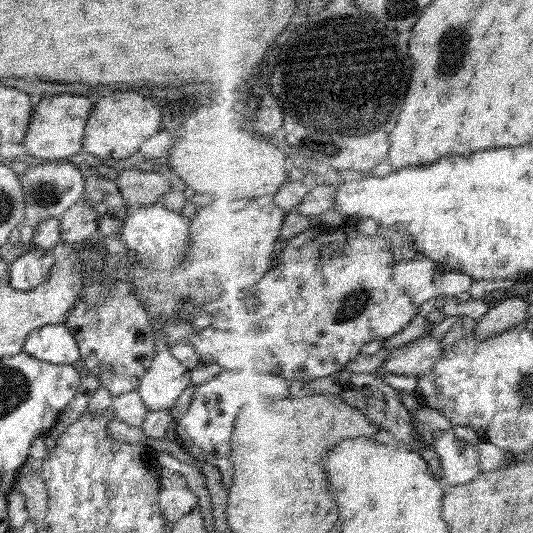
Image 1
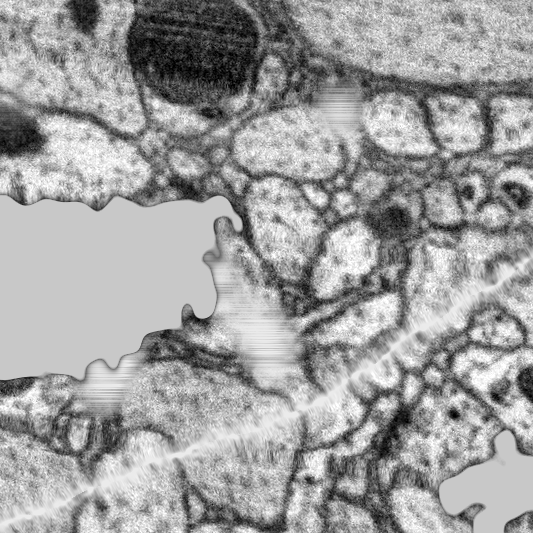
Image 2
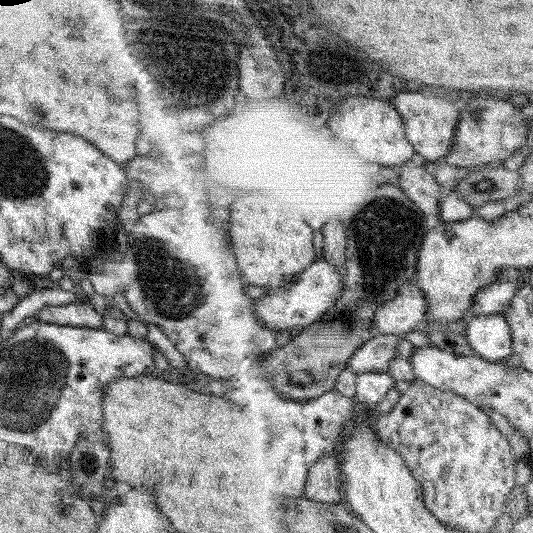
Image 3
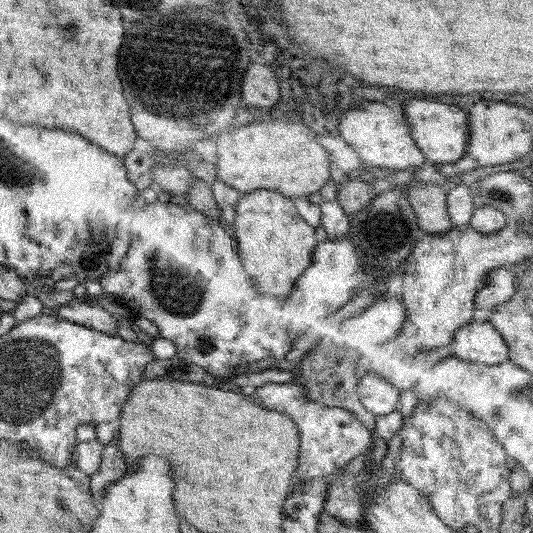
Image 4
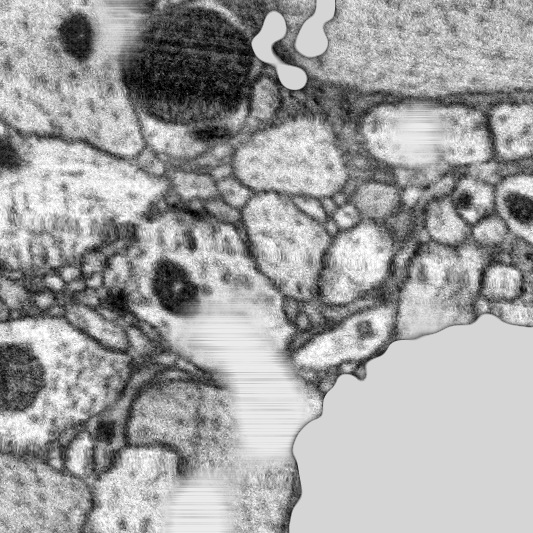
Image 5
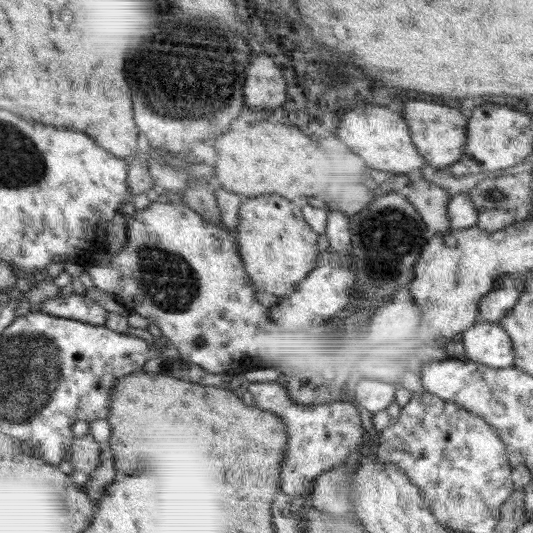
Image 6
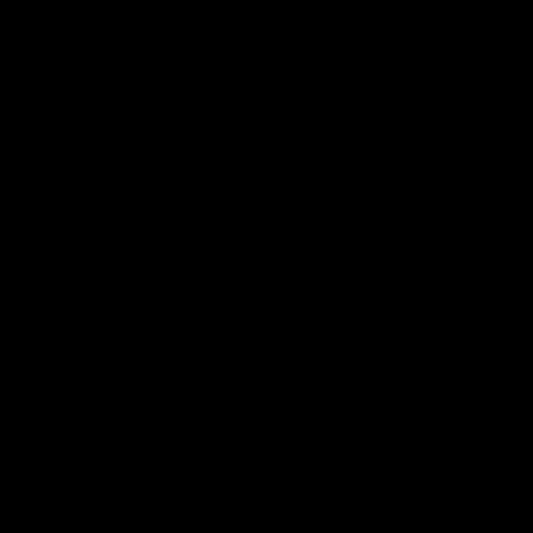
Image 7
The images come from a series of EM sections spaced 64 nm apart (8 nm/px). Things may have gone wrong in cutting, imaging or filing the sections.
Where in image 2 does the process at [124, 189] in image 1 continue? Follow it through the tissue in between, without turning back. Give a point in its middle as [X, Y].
[370, 186]

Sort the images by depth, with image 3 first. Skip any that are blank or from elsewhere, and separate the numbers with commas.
3, 6, 4, 2, 5, 1

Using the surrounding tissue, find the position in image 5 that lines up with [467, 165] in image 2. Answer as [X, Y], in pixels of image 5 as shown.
[463, 176]

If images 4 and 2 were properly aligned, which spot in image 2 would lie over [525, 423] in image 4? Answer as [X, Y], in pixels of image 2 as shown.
[528, 407]

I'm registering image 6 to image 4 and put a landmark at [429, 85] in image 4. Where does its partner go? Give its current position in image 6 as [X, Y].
[434, 88]

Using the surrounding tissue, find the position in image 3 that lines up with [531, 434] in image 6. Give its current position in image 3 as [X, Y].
[528, 426]

